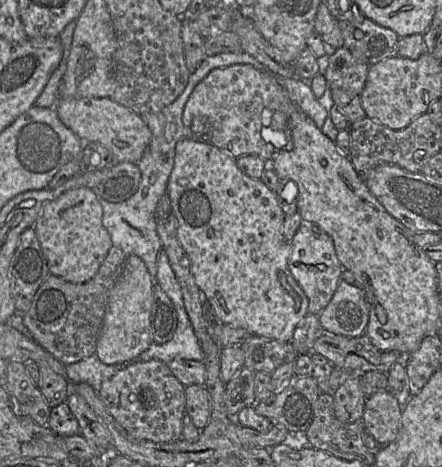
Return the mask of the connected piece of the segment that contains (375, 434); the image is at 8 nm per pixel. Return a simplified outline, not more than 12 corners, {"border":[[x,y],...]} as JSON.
{"border":[[389,391],[366,398],[362,422],[378,447],[397,438],[402,408]]}

